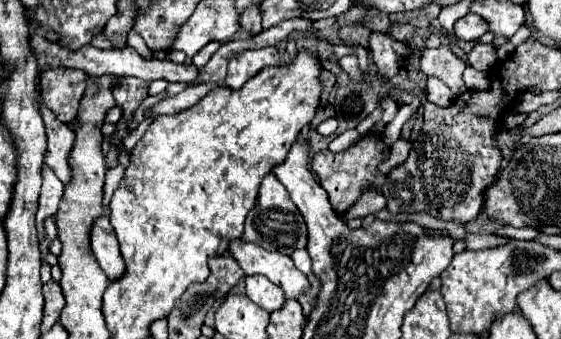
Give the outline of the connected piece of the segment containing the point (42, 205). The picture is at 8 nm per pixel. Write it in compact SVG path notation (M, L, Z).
M43 164L41 176L43 176L43 186L41 186L39 208L37 208L37 236L39 236L39 242L45 238L43 220L49 218L49 216L53 216L57 212L57 204L59 204L59 200L63 196L63 184L51 172L51 168L47 168L47 164Z

